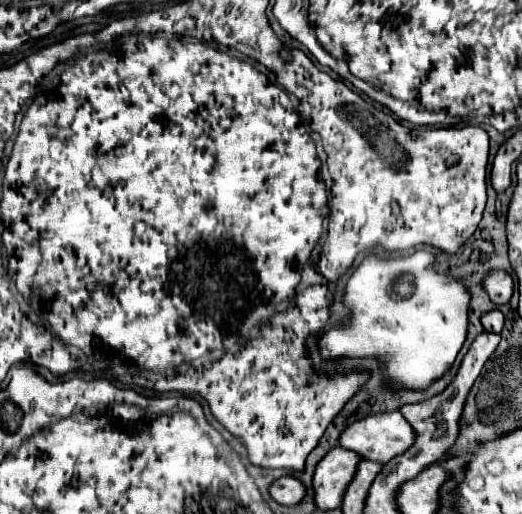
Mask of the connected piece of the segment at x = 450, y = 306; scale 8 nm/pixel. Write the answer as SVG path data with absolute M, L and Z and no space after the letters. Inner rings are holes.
M425 250L395 260L381 260L377 256L365 258L351 274L345 290L345 304L351 310L351 320L329 330L319 340L323 358L381 358L387 364L385 384L395 390L427 388L433 380L437 380L453 364L465 342L471 296L453 276L439 276L435 270L429 270L429 264L433 264L433 254ZM405 274L413 276L413 294L397 298L393 286Z

